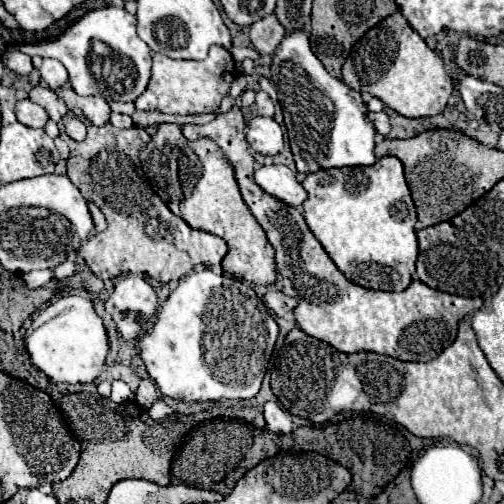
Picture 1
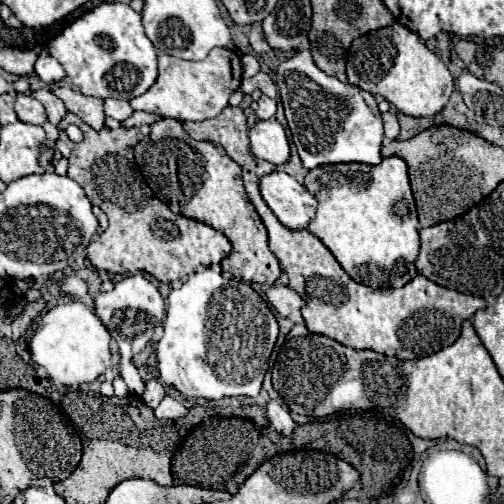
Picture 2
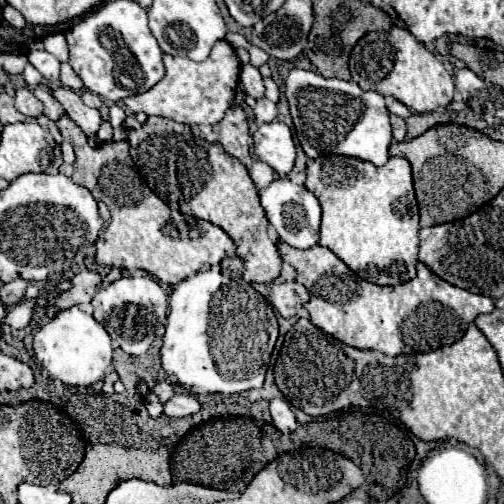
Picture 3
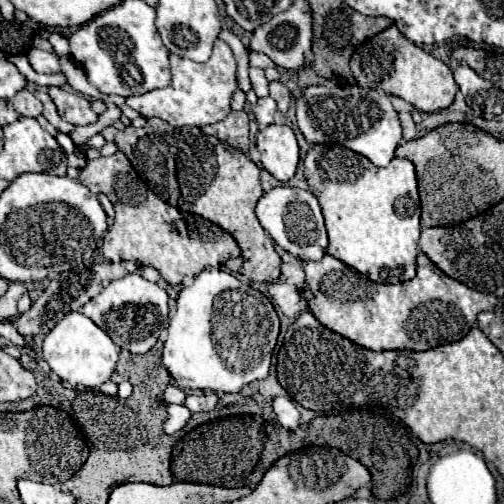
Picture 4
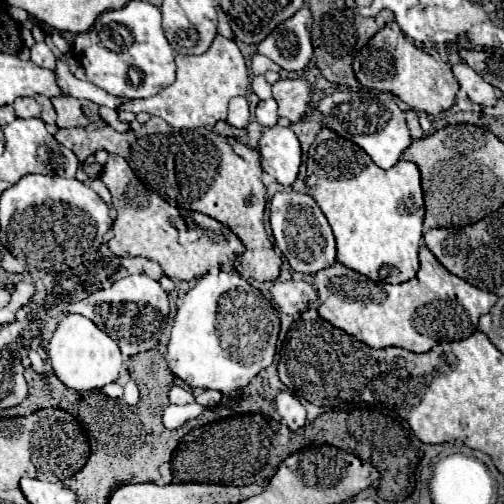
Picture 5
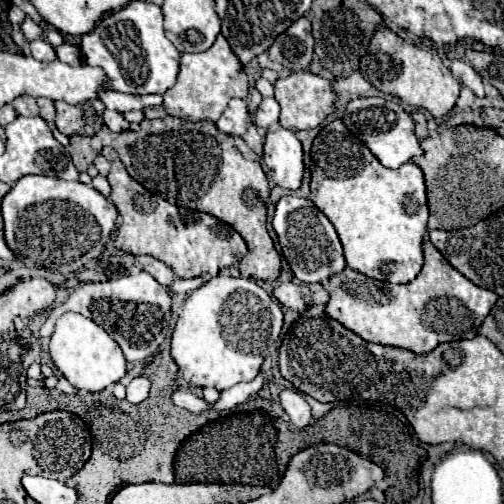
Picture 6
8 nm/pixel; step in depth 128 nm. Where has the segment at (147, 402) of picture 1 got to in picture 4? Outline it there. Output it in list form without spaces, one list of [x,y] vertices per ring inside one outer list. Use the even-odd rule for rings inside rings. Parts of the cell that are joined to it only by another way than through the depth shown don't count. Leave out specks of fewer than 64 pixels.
[[[170,384],[164,392],[164,400],[166,400],[166,404],[182,404],[186,400],[186,392],[182,388]]]

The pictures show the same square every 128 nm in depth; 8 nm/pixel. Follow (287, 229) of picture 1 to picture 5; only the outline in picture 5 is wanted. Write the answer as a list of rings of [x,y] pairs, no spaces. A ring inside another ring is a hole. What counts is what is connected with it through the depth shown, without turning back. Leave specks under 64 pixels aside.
[[[218,122],[218,124],[214,126],[214,132],[220,134],[220,136],[226,136],[226,138],[230,138],[230,136],[234,136],[234,138],[242,138],[242,136],[246,134],[246,130],[232,128],[232,126],[228,126],[226,122]],[[424,244],[420,246],[420,270],[418,270],[416,278],[408,280],[404,284],[392,286],[392,284],[372,282],[366,276],[362,276],[342,264],[334,264],[334,266],[324,268],[318,274],[314,274],[314,286],[316,286],[318,298],[320,298],[318,314],[324,320],[328,320],[332,326],[344,330],[346,334],[352,334],[354,338],[368,344],[370,348],[398,346],[398,348],[406,348],[406,350],[418,352],[418,354],[428,352],[430,348],[434,348],[440,342],[454,342],[454,340],[472,336],[478,328],[478,318],[482,314],[488,314],[490,308],[498,302],[496,294],[492,294],[488,290],[480,290],[480,288],[468,284],[466,280],[458,278],[456,274],[448,272]]]

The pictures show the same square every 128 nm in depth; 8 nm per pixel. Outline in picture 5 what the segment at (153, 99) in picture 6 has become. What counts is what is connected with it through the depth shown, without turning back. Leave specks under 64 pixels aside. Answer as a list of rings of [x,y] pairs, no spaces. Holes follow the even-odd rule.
[[[46,35],[45,42],[52,48],[55,56],[58,56],[58,64],[56,64],[55,72],[56,76],[58,76],[58,86],[64,92],[68,92],[74,98],[86,98],[86,100],[96,102],[98,106],[108,106],[108,108],[118,108],[120,104],[128,102],[126,98],[112,96],[108,92],[104,92],[102,88],[96,88],[96,84],[92,84],[92,82],[82,82],[82,80],[74,78],[70,74],[70,70],[68,70],[68,62],[64,60],[64,54],[53,44],[49,35]]]

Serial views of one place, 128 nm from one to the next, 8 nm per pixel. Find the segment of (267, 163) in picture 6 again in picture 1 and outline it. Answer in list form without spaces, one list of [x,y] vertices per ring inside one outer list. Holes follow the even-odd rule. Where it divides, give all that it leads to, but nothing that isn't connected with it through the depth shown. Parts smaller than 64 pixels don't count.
[[[254,116],[248,124],[246,140],[250,148],[260,156],[276,156],[284,148],[284,134],[274,118]]]

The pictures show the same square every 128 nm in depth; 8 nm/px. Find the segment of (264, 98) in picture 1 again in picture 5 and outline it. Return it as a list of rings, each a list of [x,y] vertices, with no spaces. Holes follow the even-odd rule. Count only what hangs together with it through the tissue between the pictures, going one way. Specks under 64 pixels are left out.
[[[274,98],[260,100],[260,104],[256,106],[256,120],[266,128],[276,126],[276,122],[278,122],[278,106],[276,106]]]

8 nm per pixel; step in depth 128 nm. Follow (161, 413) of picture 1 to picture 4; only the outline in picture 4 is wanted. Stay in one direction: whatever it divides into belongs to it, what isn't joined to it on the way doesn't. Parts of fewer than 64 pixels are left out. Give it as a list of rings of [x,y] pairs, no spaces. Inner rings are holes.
[[[204,392],[204,394],[190,394],[186,398],[186,406],[192,410],[192,412],[210,412],[218,402],[218,396],[214,392]]]

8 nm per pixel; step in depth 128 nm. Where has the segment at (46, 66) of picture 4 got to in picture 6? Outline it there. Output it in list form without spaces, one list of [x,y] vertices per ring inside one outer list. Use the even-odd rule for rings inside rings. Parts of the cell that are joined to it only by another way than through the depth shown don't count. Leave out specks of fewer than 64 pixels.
[[[44,38],[30,42],[30,48],[32,48],[32,56],[34,56],[36,60],[56,60],[54,48],[52,48]]]

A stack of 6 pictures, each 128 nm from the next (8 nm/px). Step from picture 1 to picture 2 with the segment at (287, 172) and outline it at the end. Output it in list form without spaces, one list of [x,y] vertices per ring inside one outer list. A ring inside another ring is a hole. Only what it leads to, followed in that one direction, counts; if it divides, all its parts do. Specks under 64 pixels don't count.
[[[282,170],[260,178],[260,194],[280,224],[292,232],[306,230],[316,216],[316,198]]]

